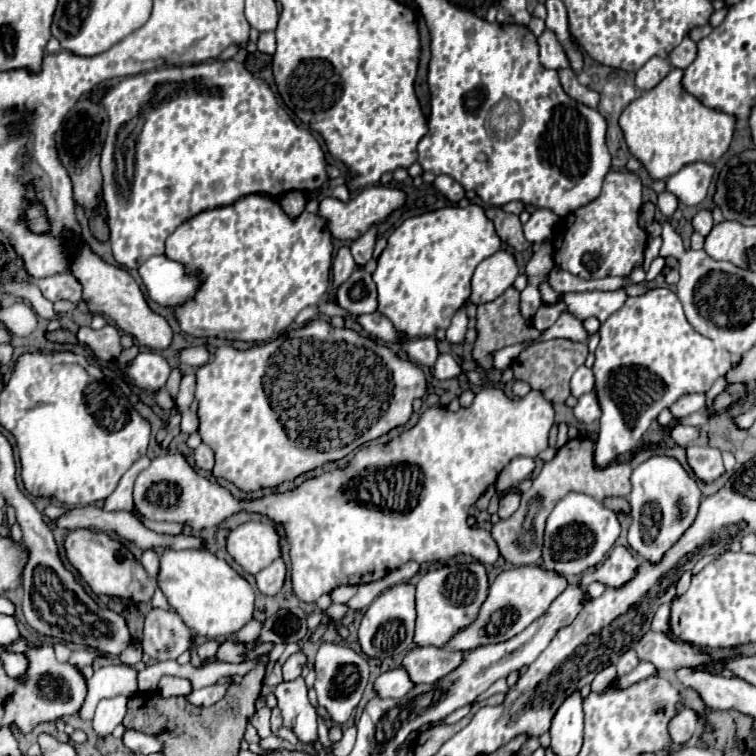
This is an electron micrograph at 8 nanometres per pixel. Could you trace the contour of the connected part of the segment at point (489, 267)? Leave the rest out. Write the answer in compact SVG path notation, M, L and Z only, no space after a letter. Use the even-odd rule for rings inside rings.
M499 249L489 259L481 261L475 269L471 279L471 297L475 305L493 301L499 297L507 287L513 285L515 277L519 275L519 265L515 257L507 249Z

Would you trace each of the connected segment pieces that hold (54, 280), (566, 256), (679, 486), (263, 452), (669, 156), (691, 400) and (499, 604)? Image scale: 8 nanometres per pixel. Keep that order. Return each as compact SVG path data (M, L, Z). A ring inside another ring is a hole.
M57 273L53 277L37 279L37 285L43 291L43 295L51 301L59 301L59 299L67 299L73 303L81 301L81 283L77 283L73 275Z
M609 171L603 181L601 195L577 211L569 213L557 227L553 237L555 247L555 265L581 277L581 279L603 279L609 275L629 275L635 267L643 265L647 231L639 225L639 207L641 207L641 179L631 171Z
M651 457L641 463L631 473L631 527L627 533L629 545L639 553L641 559L649 563L659 563L669 547L681 539L681 535L691 527L695 521L701 491L697 483L687 475L687 471L671 457Z
M313 319L299 329L291 329L273 341L267 341L263 345L253 345L249 349L237 349L233 345L219 347L213 355L213 361L209 361L197 369L197 391L195 391L195 399L199 403L199 411L197 411L199 435L201 435L203 443L207 443L215 453L213 477L225 479L245 493L253 493L253 491L267 489L267 487L273 489L273 487L281 485L283 481L295 481L299 475L319 469L329 461L343 459L359 445L363 445L371 439L377 439L395 427L405 425L413 415L413 401L423 399L425 395L427 395L427 379L425 379L425 373L415 363L411 363L407 359L399 359L389 347L379 345L375 339L361 337L353 329L331 327L325 319Z
M671 69L657 87L641 93L619 119L631 155L643 163L653 179L667 179L695 161L715 163L733 141L737 117L705 107L697 97L683 89L681 79L683 69Z
M689 393L689 395L683 395L681 399L677 399L671 405L671 413L673 413L675 419L679 419L683 415L691 415L691 413L695 413L695 411L699 411L699 409L705 407L705 399L707 399L705 393L695 393L695 395Z
M523 565L499 573L489 587L489 597L483 603L477 621L471 623L461 633L457 633L449 641L449 647L457 651L469 651L479 645L511 639L513 635L521 633L529 623L533 623L539 615L543 615L547 607L565 591L565 587L567 587L567 579L563 575L539 565Z

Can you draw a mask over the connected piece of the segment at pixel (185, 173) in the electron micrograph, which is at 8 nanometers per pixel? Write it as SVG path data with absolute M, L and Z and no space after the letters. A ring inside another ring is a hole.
M229 59L229 61L205 61L205 63L197 63L197 65L179 65L179 67L161 67L155 71L147 71L147 73L139 73L139 75L129 75L125 79L121 79L105 97L103 97L103 107L109 115L109 129L107 129L107 139L103 143L103 151L101 151L101 173L103 173L103 201L105 201L105 209L107 209L107 225L109 225L109 243L113 249L113 257L115 261L119 261L119 265L127 267L127 269L137 269L145 259L149 259L151 255L163 255L165 251L165 239L189 217L207 211L207 209L215 209L215 207L223 207L223 205L231 205L233 201L237 201L239 197L251 195L251 193L261 193L261 195L269 195L269 197L279 197L285 195L289 191L315 191L319 189L325 181L327 181L327 171L325 171L325 155L319 147L319 141L307 131L307 129L299 129L293 119L285 113L285 109L279 107L273 91L269 89L269 85L263 79L253 77L243 63Z

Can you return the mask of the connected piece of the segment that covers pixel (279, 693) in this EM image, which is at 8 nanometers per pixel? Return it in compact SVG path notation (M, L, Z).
M303 677L295 681L283 681L275 687L273 695L279 701L283 713L283 723L291 729L303 743L317 739L317 713L307 699L307 687Z

